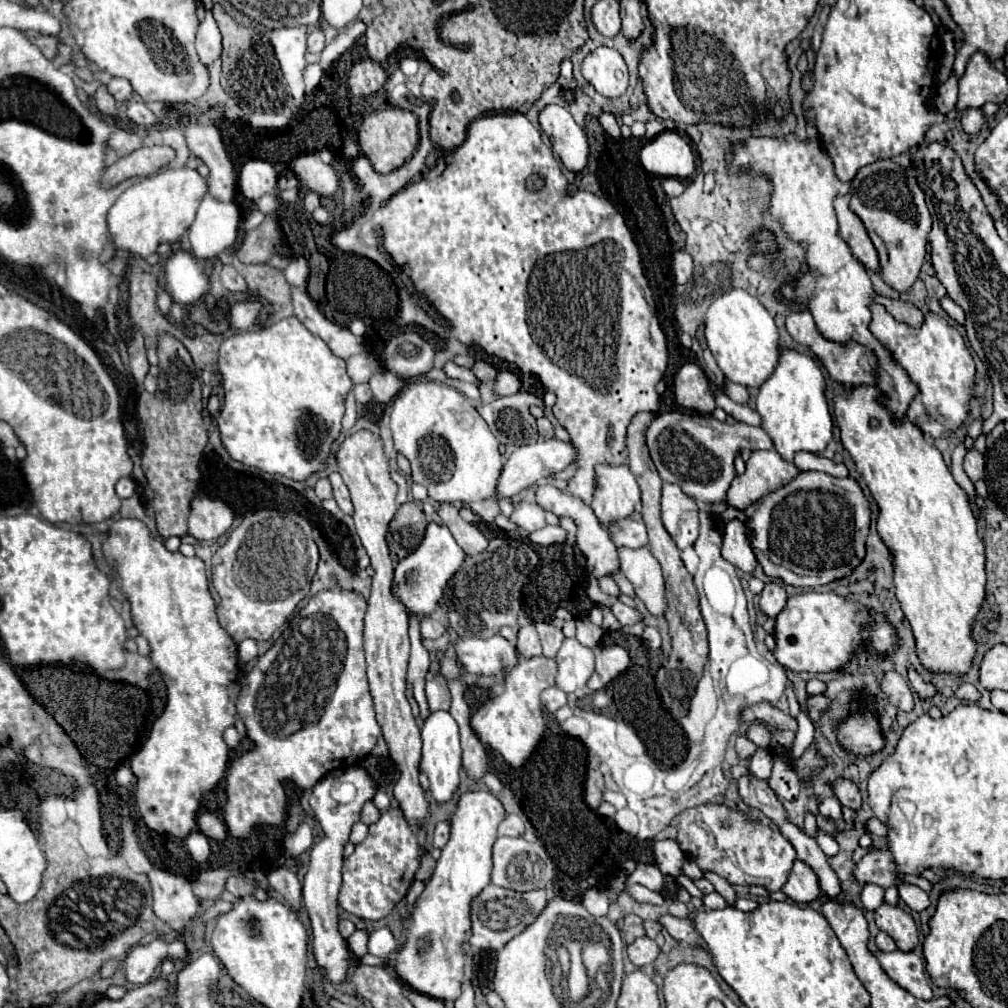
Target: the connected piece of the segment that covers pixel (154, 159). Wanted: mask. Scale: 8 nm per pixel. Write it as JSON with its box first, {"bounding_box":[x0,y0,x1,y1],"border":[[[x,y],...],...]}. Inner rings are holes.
{"bounding_box":[104,145,176,185],"border":[[[166,145],[156,147],[142,147],[126,157],[120,157],[114,165],[110,165],[104,171],[106,185],[118,185],[124,179],[130,177],[148,177],[158,173],[162,167],[166,167],[176,157],[176,151]]]}

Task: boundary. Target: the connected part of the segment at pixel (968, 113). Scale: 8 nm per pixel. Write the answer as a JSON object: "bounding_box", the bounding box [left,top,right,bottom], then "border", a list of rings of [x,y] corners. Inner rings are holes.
{"bounding_box":[960,109,984,135],"border":[[[966,109],[962,111],[962,117],[960,117],[960,123],[962,123],[962,129],[964,133],[968,135],[976,135],[984,123],[984,115],[980,109]]]}

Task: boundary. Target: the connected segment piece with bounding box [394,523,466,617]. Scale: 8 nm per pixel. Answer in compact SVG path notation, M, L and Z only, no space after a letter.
M430 523L422 545L414 553L410 553L406 559L396 563L394 595L402 601L402 605L406 605L408 613L416 613L418 617L432 613L434 607L438 605L438 599L442 597L442 591L448 579L460 569L460 565L464 563L464 557L466 557L464 551L458 547L448 527Z

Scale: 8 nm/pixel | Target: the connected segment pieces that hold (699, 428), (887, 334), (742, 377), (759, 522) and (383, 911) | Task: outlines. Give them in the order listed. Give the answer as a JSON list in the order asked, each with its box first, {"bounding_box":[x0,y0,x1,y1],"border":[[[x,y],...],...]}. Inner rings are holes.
[{"bounding_box":[646,411,772,503],"border":[[[678,411],[656,415],[648,427],[646,439],[660,477],[668,483],[680,485],[688,497],[702,503],[726,501],[726,493],[736,477],[734,459],[742,453],[742,449],[772,449],[770,437],[762,433],[762,427],[752,427],[746,423],[728,425],[710,415],[686,415]]]},{"bounding_box":[872,303,974,437],"border":[[[878,303],[872,307],[872,335],[892,353],[892,357],[908,371],[910,379],[918,385],[920,393],[914,397],[906,411],[908,421],[918,425],[930,437],[950,437],[968,415],[968,401],[974,387],[974,359],[964,345],[962,335],[956,327],[948,325],[946,319],[928,313],[920,329],[910,329],[906,323],[898,323]]]},{"bounding_box":[706,289,780,389],"border":[[[732,289],[710,305],[706,313],[706,341],[726,379],[748,389],[760,387],[774,373],[780,359],[780,337],[774,319],[756,297],[742,289]]]},{"bounding_box":[746,471,870,587],"border":[[[802,471],[792,483],[762,497],[762,501],[750,505],[750,509],[746,509],[746,515],[748,515],[748,539],[764,573],[772,579],[782,579],[786,585],[818,587],[818,585],[832,583],[836,579],[844,579],[866,557],[864,541],[870,527],[870,503],[864,497],[860,485],[852,477],[838,479],[826,473]]]},{"bounding_box":[338,809,426,921],"border":[[[388,809],[380,819],[370,825],[368,837],[356,845],[354,853],[344,859],[342,865],[342,887],[338,895],[340,907],[360,919],[378,921],[386,917],[396,903],[400,903],[420,867],[420,855],[426,845],[426,827],[414,829],[402,809]]]}]

